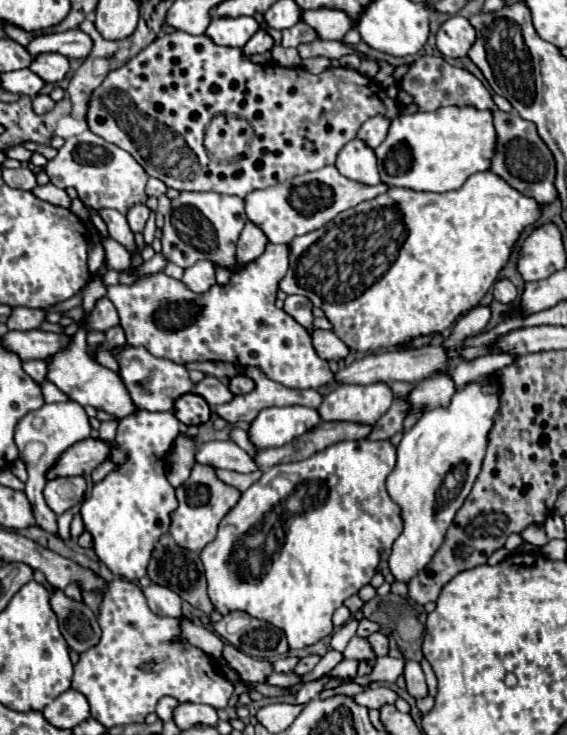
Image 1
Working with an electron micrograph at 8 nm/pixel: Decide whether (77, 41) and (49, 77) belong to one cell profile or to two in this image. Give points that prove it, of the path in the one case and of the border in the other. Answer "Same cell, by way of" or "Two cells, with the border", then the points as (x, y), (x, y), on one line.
Two cells, with the border (33, 58), (36, 55), (40, 55), (40, 53), (49, 52), (61, 53), (62, 55), (65, 55), (69, 58)

